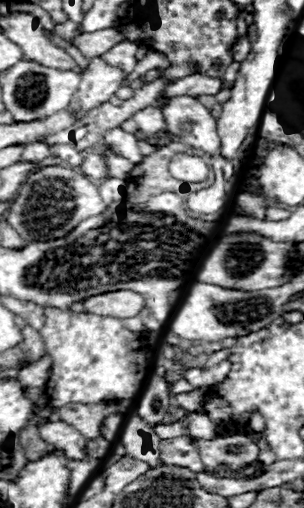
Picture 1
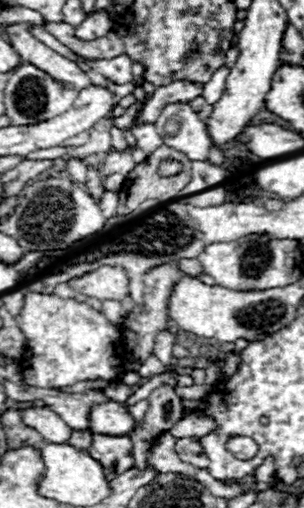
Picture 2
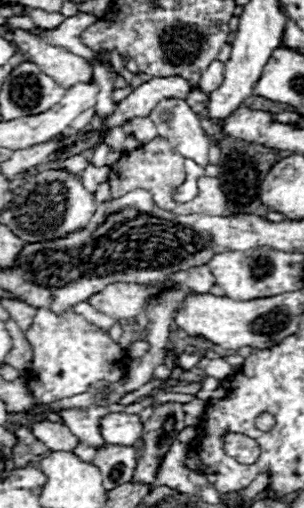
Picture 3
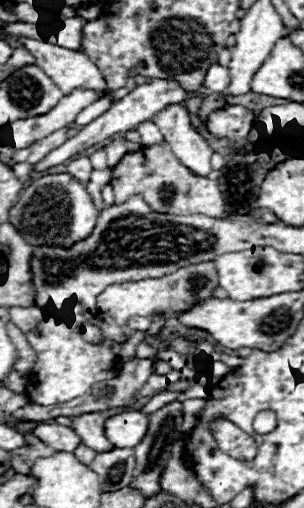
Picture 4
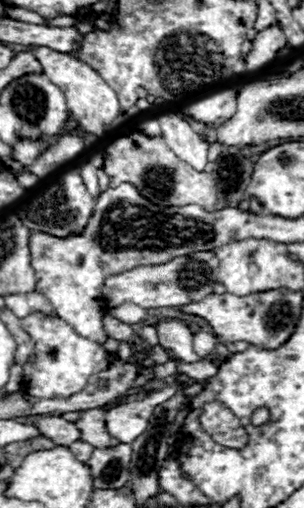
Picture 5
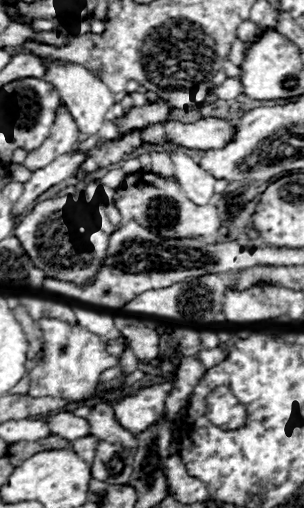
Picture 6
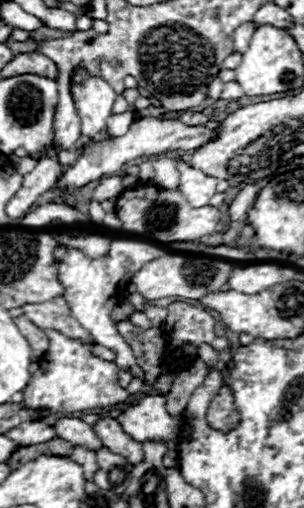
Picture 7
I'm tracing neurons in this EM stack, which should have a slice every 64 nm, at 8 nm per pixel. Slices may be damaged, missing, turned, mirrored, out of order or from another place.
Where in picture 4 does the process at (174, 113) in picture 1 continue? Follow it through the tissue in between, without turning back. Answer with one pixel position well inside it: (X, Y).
(190, 148)

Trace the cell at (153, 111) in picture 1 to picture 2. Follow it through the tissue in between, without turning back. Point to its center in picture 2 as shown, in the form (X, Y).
(147, 137)

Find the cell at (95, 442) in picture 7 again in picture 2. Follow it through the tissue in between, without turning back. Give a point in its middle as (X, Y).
(53, 430)

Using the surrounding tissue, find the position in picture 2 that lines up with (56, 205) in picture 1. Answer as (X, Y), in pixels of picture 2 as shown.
(53, 212)

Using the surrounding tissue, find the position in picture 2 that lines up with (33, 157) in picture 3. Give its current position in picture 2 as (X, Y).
(38, 166)

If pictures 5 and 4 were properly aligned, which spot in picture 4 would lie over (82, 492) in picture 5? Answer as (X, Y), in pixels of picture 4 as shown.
(85, 497)

